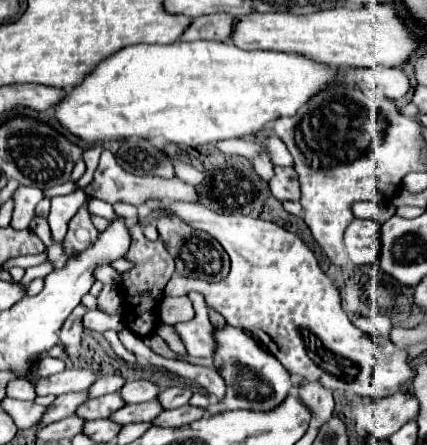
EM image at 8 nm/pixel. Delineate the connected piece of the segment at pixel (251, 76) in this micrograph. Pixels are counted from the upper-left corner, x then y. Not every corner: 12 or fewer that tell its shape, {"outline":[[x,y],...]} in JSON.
{"outline":[[227,42],[127,46],[55,120],[85,144],[203,146],[295,114],[341,70]]}

